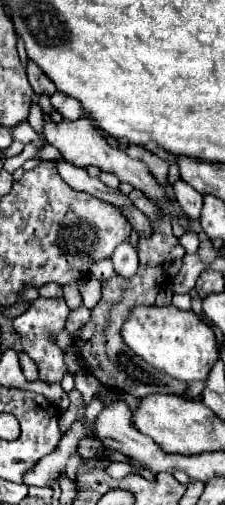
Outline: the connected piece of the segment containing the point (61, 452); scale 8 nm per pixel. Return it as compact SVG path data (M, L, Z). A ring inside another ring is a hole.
M95 398L89 406L87 406L87 414L85 414L85 422L75 422L73 426L71 426L71 430L61 438L61 442L59 442L59 446L51 452L51 454L47 454L45 458L41 458L31 470L27 470L25 474L23 474L23 482L27 484L27 486L47 486L47 482L49 480L59 480L59 470L63 470L65 468L65 464L67 464L67 460L71 458L71 454L75 454L77 452L77 442L79 442L79 438L83 438L85 436L85 430L87 428L93 428L93 420L95 420L95 416L103 410L105 406Z

